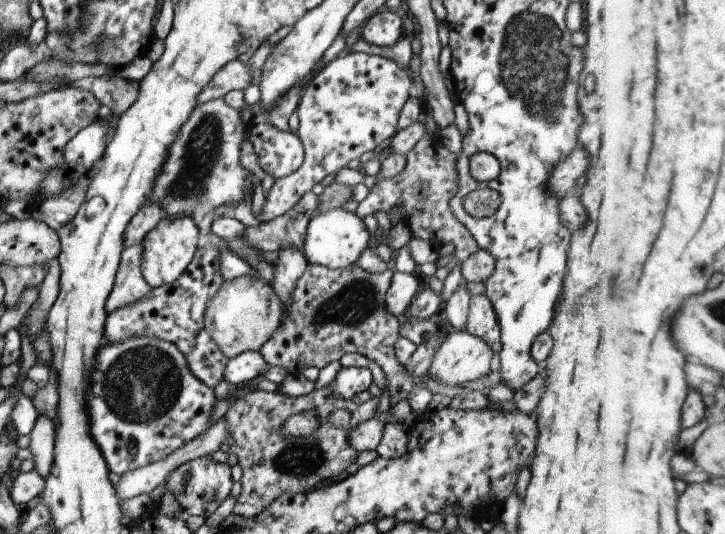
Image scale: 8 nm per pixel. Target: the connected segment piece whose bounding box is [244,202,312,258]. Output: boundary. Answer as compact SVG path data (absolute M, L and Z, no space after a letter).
M298 202L290 210L286 210L282 216L278 216L268 223L246 227L244 238L258 250L279 251L282 248L286 248L286 250L296 248L306 258L304 241L311 217L311 212L302 208L301 203Z

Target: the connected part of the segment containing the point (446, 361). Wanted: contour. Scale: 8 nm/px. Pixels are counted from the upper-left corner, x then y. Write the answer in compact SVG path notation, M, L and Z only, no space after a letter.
M456 330L447 334L444 340L442 340L442 344L440 344L438 352L434 354L434 360L432 360L432 364L430 364L427 373L434 380L438 380L442 384L458 386L464 381L478 380L478 378L490 374L494 359L494 352L492 352L492 348L490 348L489 344L486 344L485 340L469 332Z

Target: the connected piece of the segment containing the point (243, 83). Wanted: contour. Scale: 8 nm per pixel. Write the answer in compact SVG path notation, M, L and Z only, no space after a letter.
M237 60L230 61L224 64L214 74L214 78L202 88L202 92L196 98L196 104L201 105L216 100L232 90L245 91L250 86L250 82L252 82L252 74L248 64Z

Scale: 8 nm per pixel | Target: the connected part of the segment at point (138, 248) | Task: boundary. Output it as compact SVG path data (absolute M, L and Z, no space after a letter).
M142 242L121 252L114 288L106 299L107 315L114 314L118 308L134 304L136 300L142 300L152 292L152 286L146 282L141 273L142 252L144 252Z

